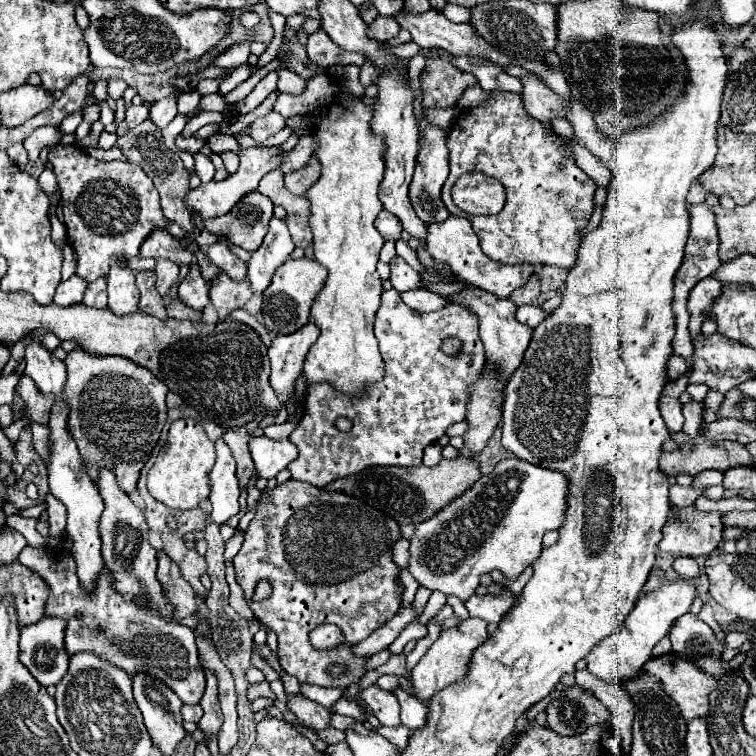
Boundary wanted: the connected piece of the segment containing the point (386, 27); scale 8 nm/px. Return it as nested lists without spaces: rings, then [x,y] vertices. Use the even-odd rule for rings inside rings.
[[[377,17],[369,25],[369,35],[371,35],[371,39],[377,39],[377,41],[389,41],[399,35],[399,29],[401,27],[393,17]]]

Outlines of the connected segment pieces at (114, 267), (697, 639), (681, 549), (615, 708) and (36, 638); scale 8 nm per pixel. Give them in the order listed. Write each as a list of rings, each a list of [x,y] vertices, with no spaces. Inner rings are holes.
[[[113,257],[111,259],[111,271],[107,275],[109,279],[107,293],[109,293],[109,309],[117,317],[141,313],[135,271],[153,269],[153,267],[155,267],[155,259],[143,259],[143,257],[133,257],[133,259]],[[122,264],[126,265],[125,269],[121,266]]]
[[[685,613],[681,619],[677,619],[677,623],[673,623],[669,639],[673,643],[673,653],[681,655],[681,659],[697,663],[697,667],[703,667],[713,677],[723,673],[723,663],[719,661],[723,647],[719,645],[713,629],[699,617]]]
[[[691,507],[679,511],[679,521],[669,519],[663,527],[659,551],[679,553],[687,557],[709,555],[719,545],[721,535],[719,513],[695,513]]]
[[[587,669],[575,673],[575,685],[593,691],[595,697],[609,707],[613,733],[621,739],[623,753],[629,753],[629,747],[625,747],[625,731],[631,729],[631,723],[637,711],[629,693],[619,687],[613,687],[613,683],[609,685],[609,683],[601,683],[599,679],[593,679],[593,675],[587,673]]]
[[[45,617],[21,629],[19,661],[43,687],[57,685],[67,673],[69,657],[63,647],[63,633],[65,621],[57,617]]]

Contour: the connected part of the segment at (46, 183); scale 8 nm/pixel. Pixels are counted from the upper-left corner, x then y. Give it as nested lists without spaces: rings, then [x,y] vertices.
[[[45,169],[39,176],[38,183],[48,196],[59,191],[59,185],[52,169]]]

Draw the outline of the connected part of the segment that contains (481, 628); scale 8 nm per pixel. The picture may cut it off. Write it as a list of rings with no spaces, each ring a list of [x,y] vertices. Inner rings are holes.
[[[465,619],[457,627],[441,631],[439,639],[427,649],[427,653],[421,657],[421,661],[411,671],[411,683],[415,687],[415,697],[427,703],[433,695],[437,695],[447,685],[461,683],[469,671],[469,661],[473,657],[473,651],[479,645],[483,645],[487,639],[489,639],[487,623],[481,619]]]

